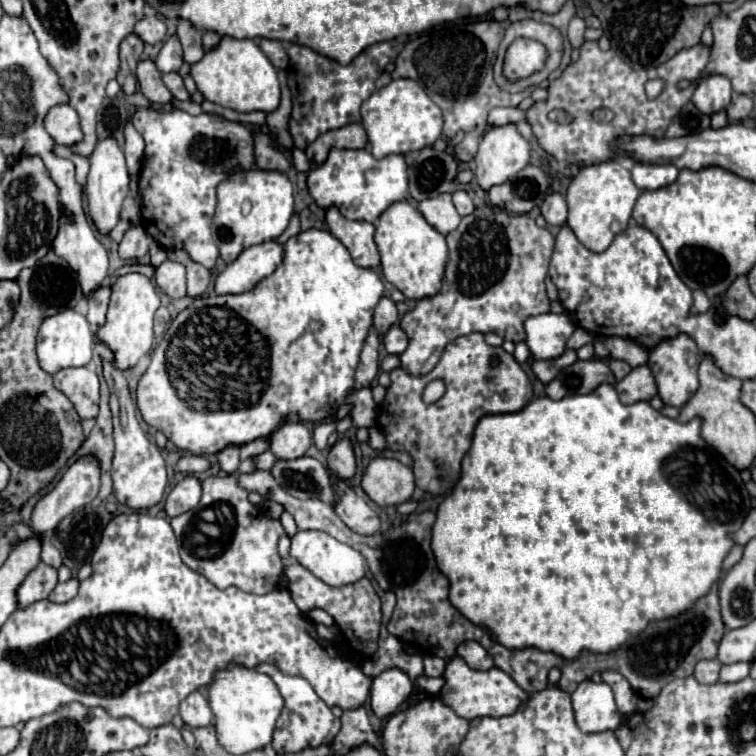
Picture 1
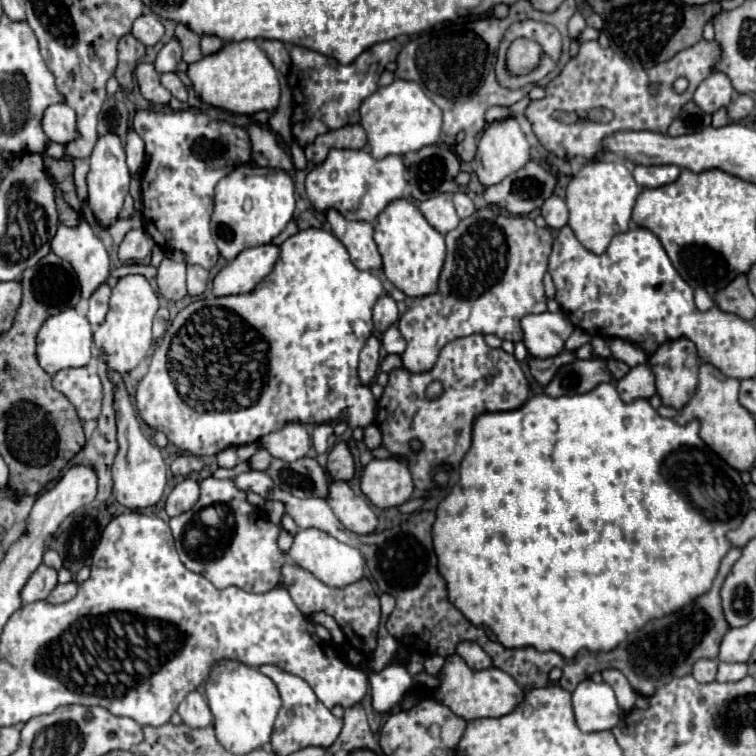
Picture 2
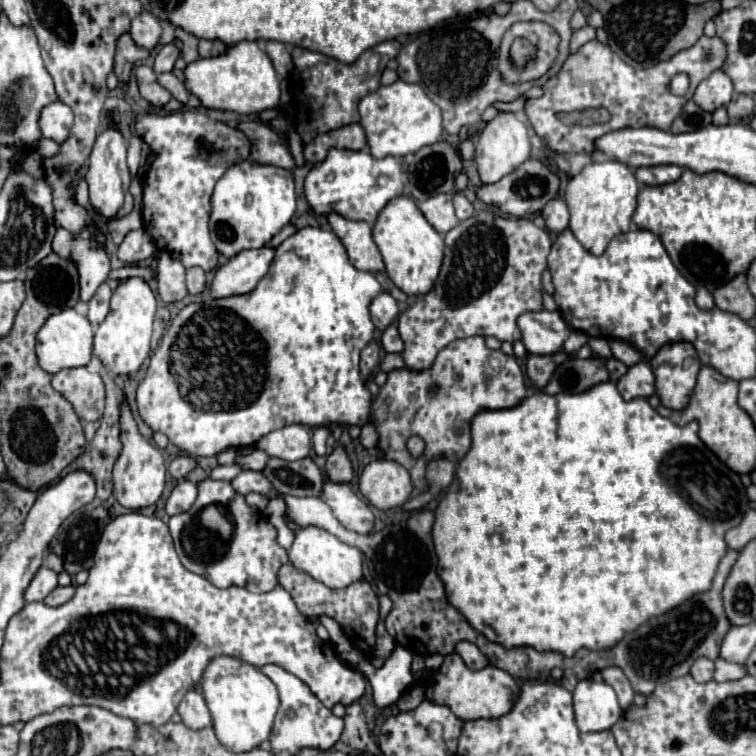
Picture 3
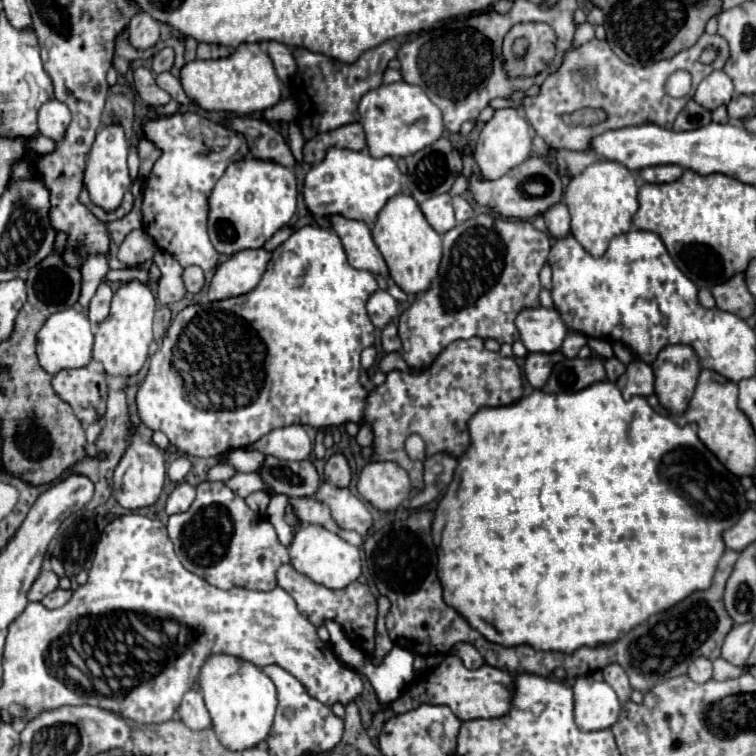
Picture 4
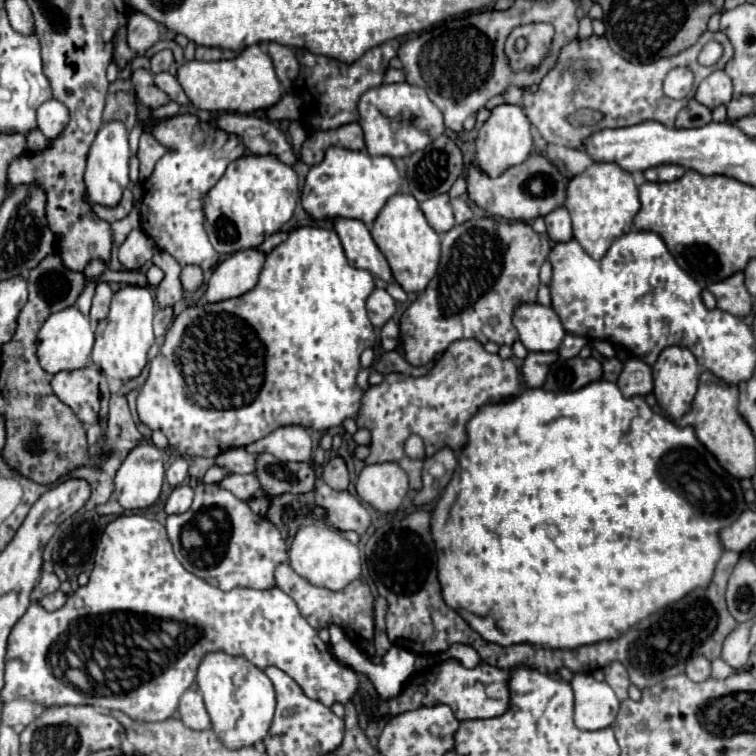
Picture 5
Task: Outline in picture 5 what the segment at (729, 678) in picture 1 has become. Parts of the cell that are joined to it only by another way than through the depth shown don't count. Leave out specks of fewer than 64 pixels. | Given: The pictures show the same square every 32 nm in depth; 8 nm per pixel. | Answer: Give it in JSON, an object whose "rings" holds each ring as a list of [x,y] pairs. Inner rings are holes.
{"rings":[[[712,662],[712,678],[722,680],[722,678],[728,678],[732,674],[736,674],[736,668],[732,668],[730,664],[726,664],[726,662]]]}

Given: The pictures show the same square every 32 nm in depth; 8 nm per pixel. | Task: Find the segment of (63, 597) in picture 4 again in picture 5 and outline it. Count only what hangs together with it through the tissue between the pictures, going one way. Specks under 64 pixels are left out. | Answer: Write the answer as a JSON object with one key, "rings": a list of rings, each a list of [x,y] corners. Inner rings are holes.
{"rings":[[[56,590],[56,592],[48,594],[48,596],[44,596],[44,598],[40,600],[40,604],[42,604],[46,610],[58,610],[58,608],[62,608],[62,606],[66,604],[66,600],[68,600],[68,594],[64,594],[62,590]]]}

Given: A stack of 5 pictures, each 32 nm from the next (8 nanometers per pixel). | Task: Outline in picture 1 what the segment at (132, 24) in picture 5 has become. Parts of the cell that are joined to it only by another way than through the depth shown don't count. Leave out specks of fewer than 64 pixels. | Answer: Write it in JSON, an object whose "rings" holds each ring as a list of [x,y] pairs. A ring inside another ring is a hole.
{"rings":[[[146,16],[136,24],[134,34],[138,34],[146,44],[156,44],[166,38],[166,24],[158,16]]]}

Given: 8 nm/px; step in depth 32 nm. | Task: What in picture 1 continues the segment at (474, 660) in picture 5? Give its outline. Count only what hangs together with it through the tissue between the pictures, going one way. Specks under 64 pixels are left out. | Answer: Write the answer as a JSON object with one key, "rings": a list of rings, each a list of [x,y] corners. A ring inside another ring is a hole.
{"rings":[[[464,642],[458,648],[458,656],[466,660],[466,664],[474,670],[490,670],[494,666],[492,656],[476,642]]]}

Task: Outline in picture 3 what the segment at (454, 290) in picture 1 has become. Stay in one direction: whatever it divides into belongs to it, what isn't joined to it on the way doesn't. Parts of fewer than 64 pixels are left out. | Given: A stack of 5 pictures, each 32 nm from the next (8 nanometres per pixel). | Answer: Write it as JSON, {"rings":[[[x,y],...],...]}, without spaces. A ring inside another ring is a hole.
{"rings":[[[482,210],[452,228],[444,236],[444,244],[446,254],[434,290],[418,296],[416,302],[398,318],[398,332],[406,344],[402,358],[408,370],[428,370],[434,364],[438,352],[458,338],[480,334],[496,336],[502,342],[516,342],[520,340],[520,328],[516,324],[518,316],[524,312],[544,310],[542,272],[546,270],[546,258],[552,246],[550,232],[546,228],[536,228],[528,218],[502,218],[490,210]]]}

